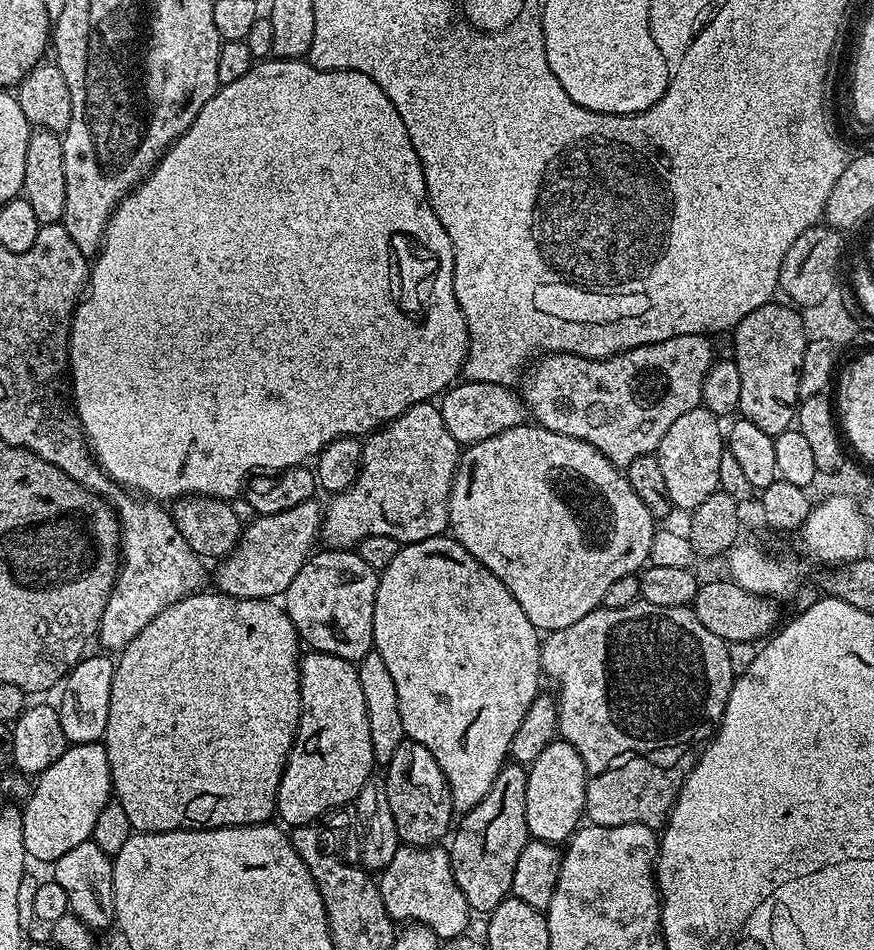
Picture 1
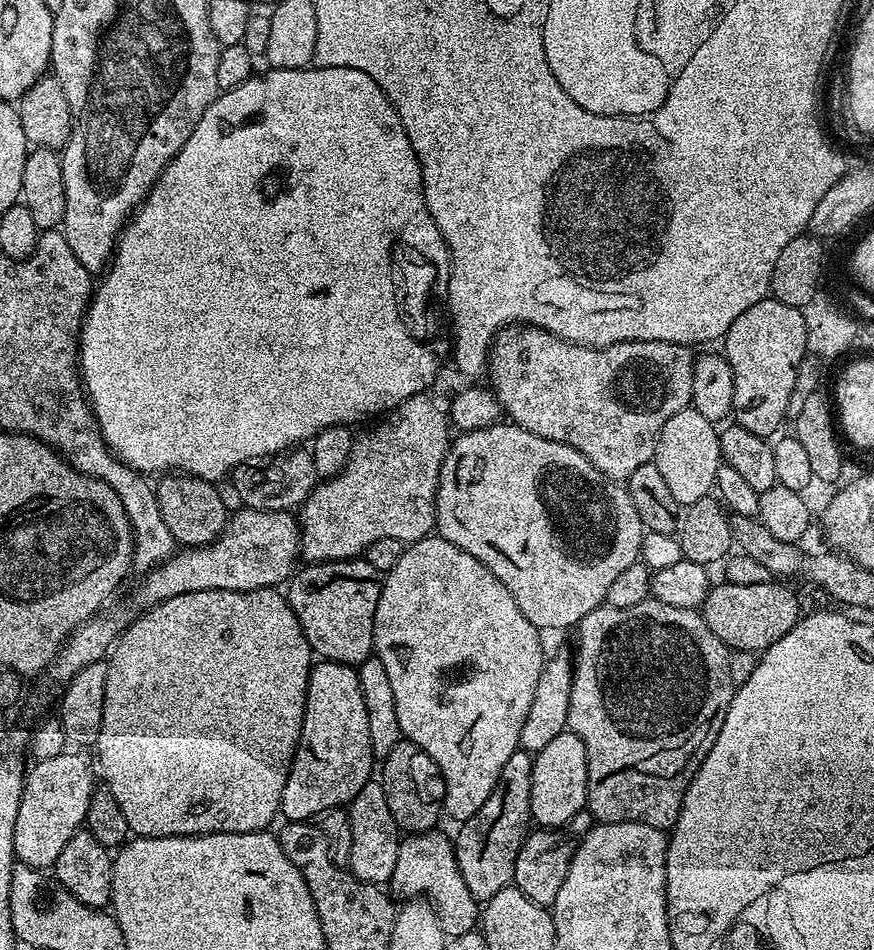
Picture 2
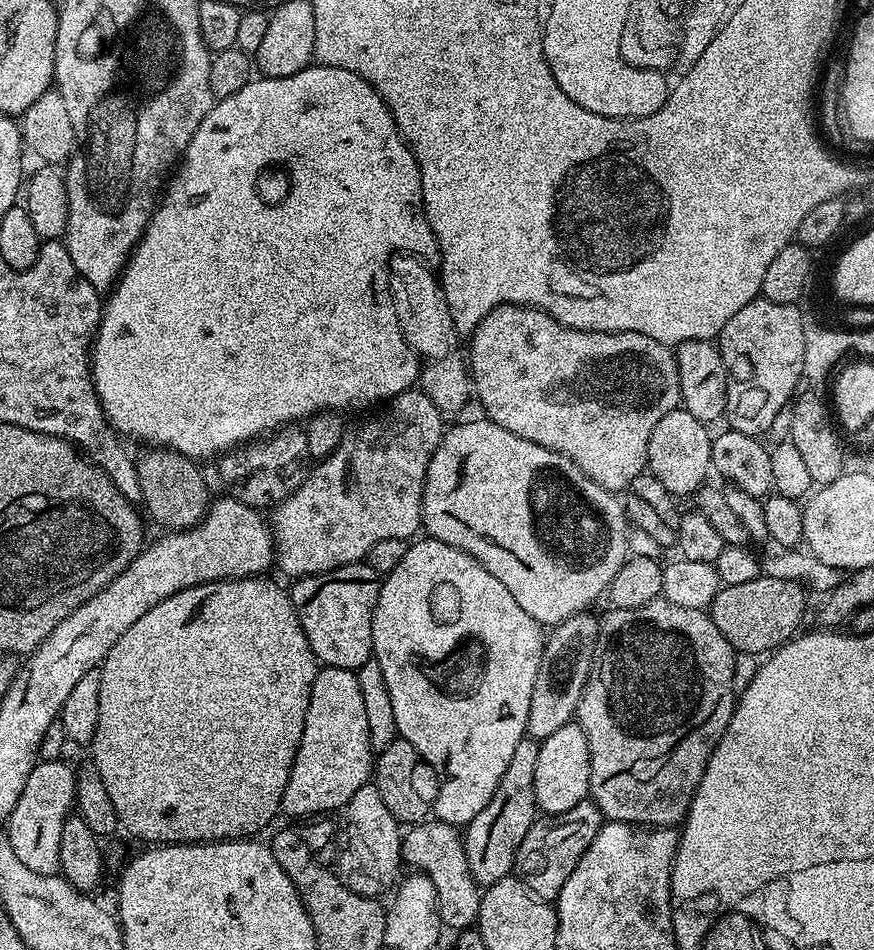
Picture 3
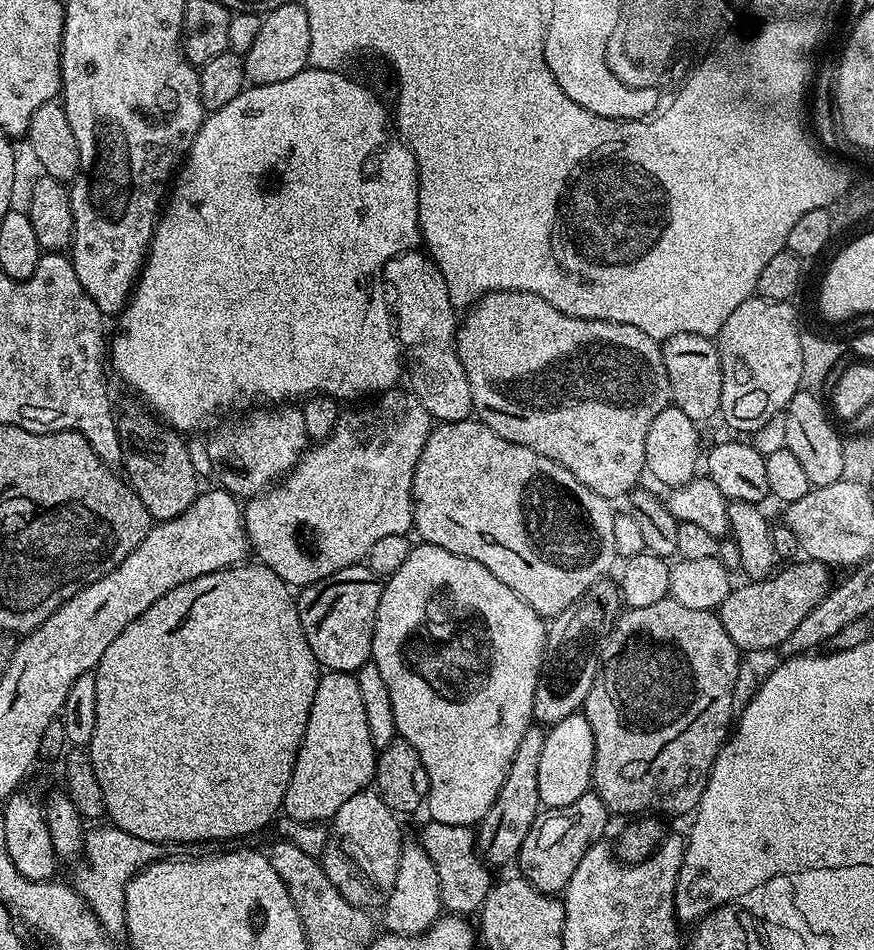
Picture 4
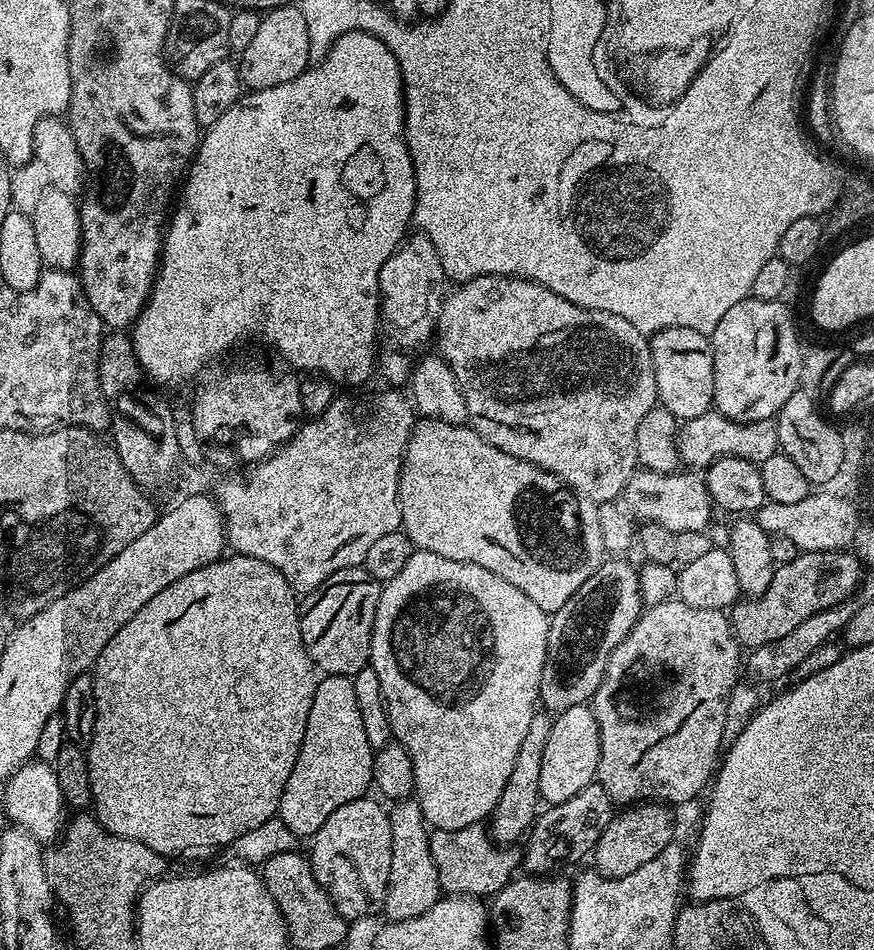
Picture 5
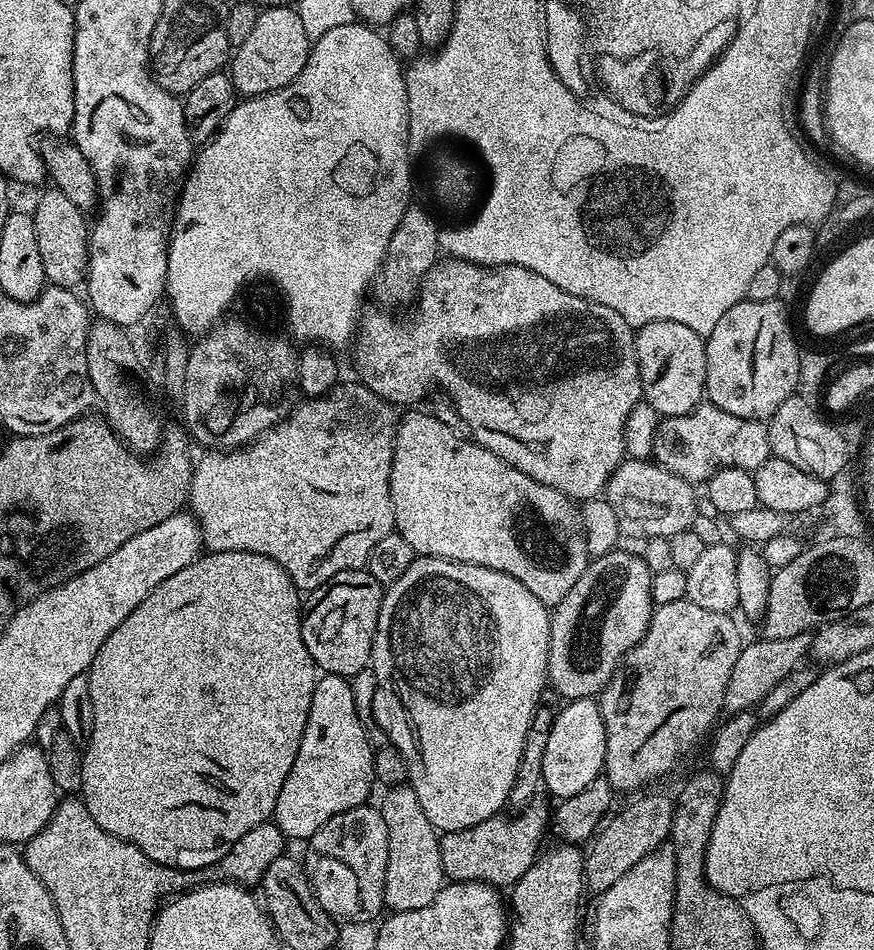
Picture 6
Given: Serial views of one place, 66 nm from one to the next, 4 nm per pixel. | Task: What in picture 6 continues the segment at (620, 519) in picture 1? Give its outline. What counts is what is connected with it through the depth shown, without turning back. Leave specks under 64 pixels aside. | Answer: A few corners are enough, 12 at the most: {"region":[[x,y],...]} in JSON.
{"region":[[399,417],[390,502],[416,551],[560,604],[590,563],[573,501]]}

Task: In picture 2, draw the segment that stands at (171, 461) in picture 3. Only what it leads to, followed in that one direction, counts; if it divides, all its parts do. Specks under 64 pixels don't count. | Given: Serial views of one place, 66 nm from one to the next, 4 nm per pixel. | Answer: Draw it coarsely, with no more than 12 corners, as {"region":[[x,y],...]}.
{"region":[[168,474],[155,485],[177,545],[213,544],[230,519],[213,481]]}

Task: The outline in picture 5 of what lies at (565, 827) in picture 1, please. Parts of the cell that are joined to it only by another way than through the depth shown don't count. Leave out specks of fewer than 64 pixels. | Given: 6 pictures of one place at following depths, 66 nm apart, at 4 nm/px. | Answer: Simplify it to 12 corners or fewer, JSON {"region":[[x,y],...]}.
{"region":[[588,704],[555,713],[540,799],[574,798],[596,780],[598,718]]}

